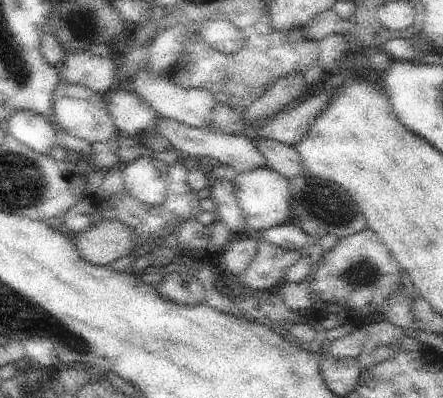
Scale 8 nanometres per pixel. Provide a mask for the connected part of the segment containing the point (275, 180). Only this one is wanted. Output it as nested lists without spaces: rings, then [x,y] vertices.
[[[267,165],[242,172],[232,180],[246,224],[252,230],[255,230],[258,235],[269,227],[287,223],[291,218],[289,181],[288,178],[285,178],[285,175],[279,174]]]

